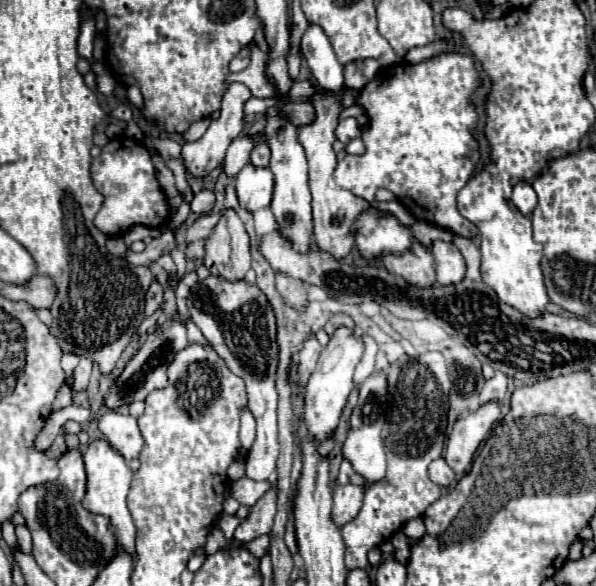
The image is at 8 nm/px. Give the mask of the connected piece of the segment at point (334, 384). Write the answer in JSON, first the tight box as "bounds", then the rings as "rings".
{"bounds":[305,328,363,442],"rings":[[[339,328],[325,346],[325,350],[321,352],[315,372],[309,378],[305,396],[305,426],[313,436],[313,440],[321,442],[325,438],[331,438],[331,434],[335,432],[341,412],[353,390],[353,372],[361,356],[363,356],[363,342],[359,342],[359,338],[353,336],[347,328]]]}

